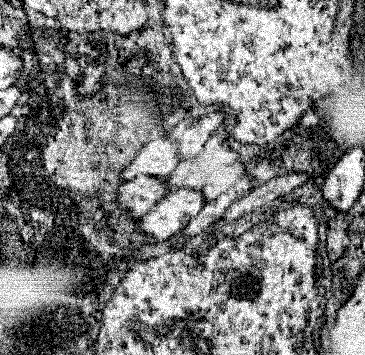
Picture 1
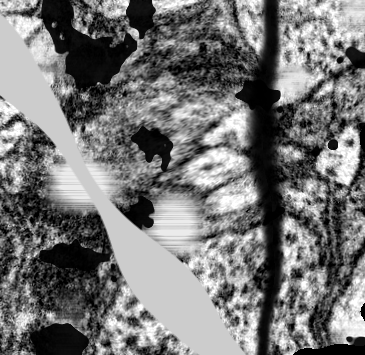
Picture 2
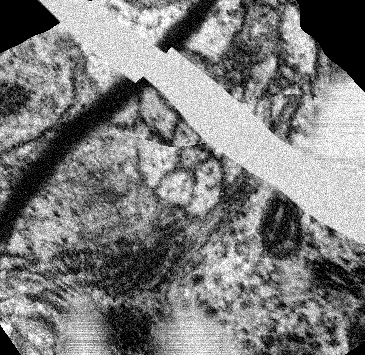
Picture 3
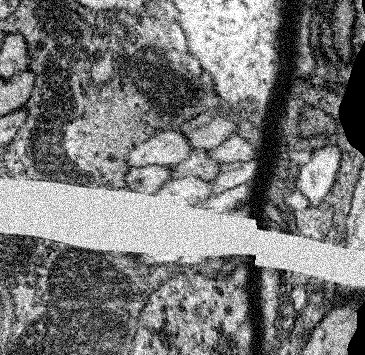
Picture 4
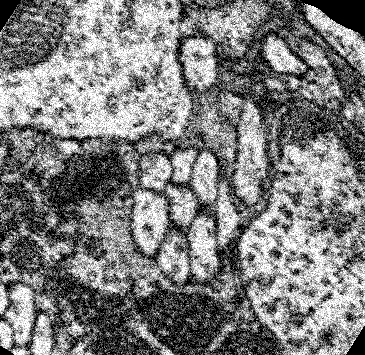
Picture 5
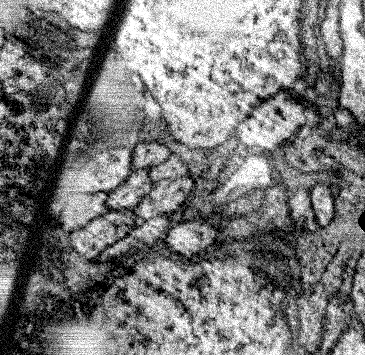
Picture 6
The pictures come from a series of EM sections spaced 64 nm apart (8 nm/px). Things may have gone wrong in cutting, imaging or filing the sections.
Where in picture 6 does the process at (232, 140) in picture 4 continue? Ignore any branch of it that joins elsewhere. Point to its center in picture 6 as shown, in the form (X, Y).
(171, 170)

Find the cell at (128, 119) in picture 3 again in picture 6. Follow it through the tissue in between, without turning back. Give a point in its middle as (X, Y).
(145, 155)

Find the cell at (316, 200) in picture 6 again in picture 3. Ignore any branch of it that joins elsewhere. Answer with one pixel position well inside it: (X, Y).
(297, 49)

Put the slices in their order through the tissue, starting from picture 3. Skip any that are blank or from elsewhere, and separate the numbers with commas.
3, 2, 1, 4, 5, 6

